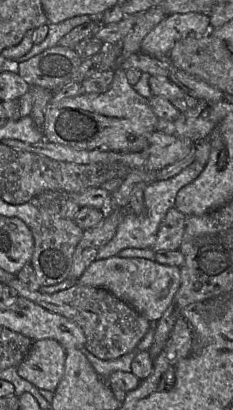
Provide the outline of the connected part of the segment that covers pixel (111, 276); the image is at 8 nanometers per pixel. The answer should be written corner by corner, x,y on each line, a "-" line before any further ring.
113,256
95,260
78,279
78,284
105,289
124,301
153,323
162,317
181,285
180,268
161,265
143,258
121,258

